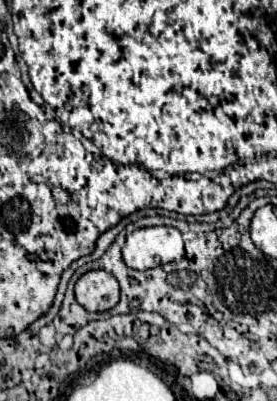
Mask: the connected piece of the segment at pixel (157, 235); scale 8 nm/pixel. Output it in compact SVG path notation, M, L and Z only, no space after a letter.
M145 227L127 235L123 261L127 267L145 271L179 261L185 255L183 239L175 227Z

